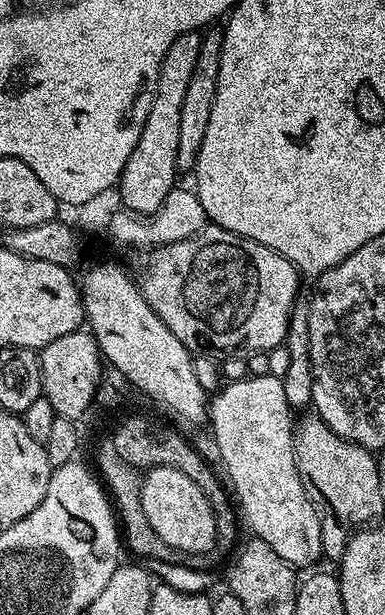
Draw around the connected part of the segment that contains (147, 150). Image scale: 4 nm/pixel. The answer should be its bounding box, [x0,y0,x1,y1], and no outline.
[116,30,203,216]

